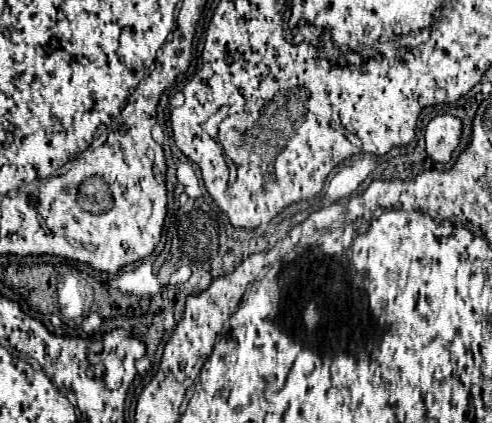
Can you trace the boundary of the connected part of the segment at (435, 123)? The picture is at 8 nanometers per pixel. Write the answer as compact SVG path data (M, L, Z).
M449 114L435 116L425 130L427 154L435 162L447 164L455 148L461 144L461 134L463 134L463 122L459 118Z

